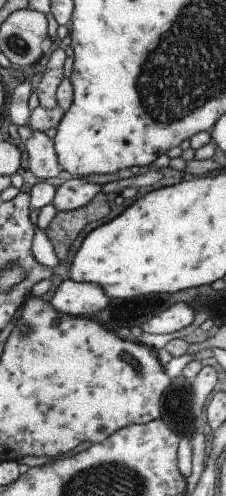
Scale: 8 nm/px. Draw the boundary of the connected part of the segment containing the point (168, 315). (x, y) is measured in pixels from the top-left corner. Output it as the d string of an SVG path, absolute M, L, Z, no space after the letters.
M176 302L143 323L140 331L147 333L173 333L193 321L194 309L185 302Z

